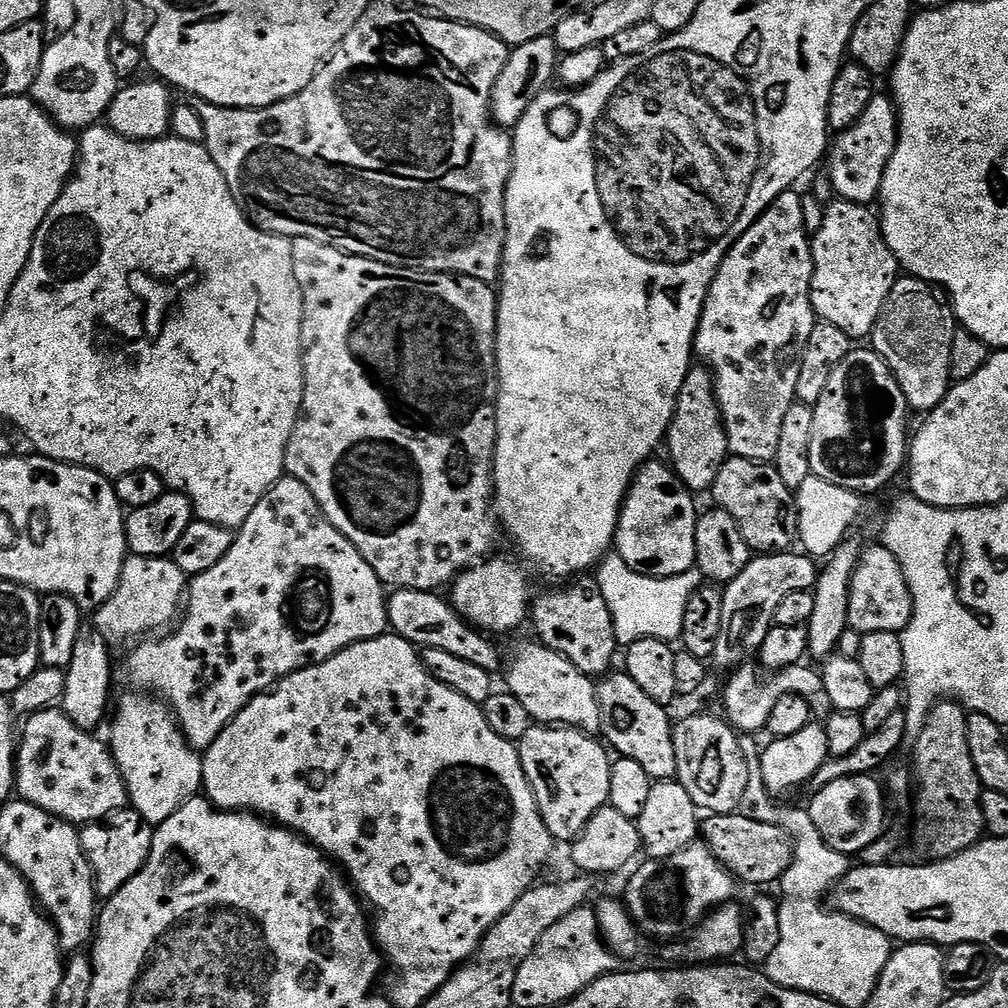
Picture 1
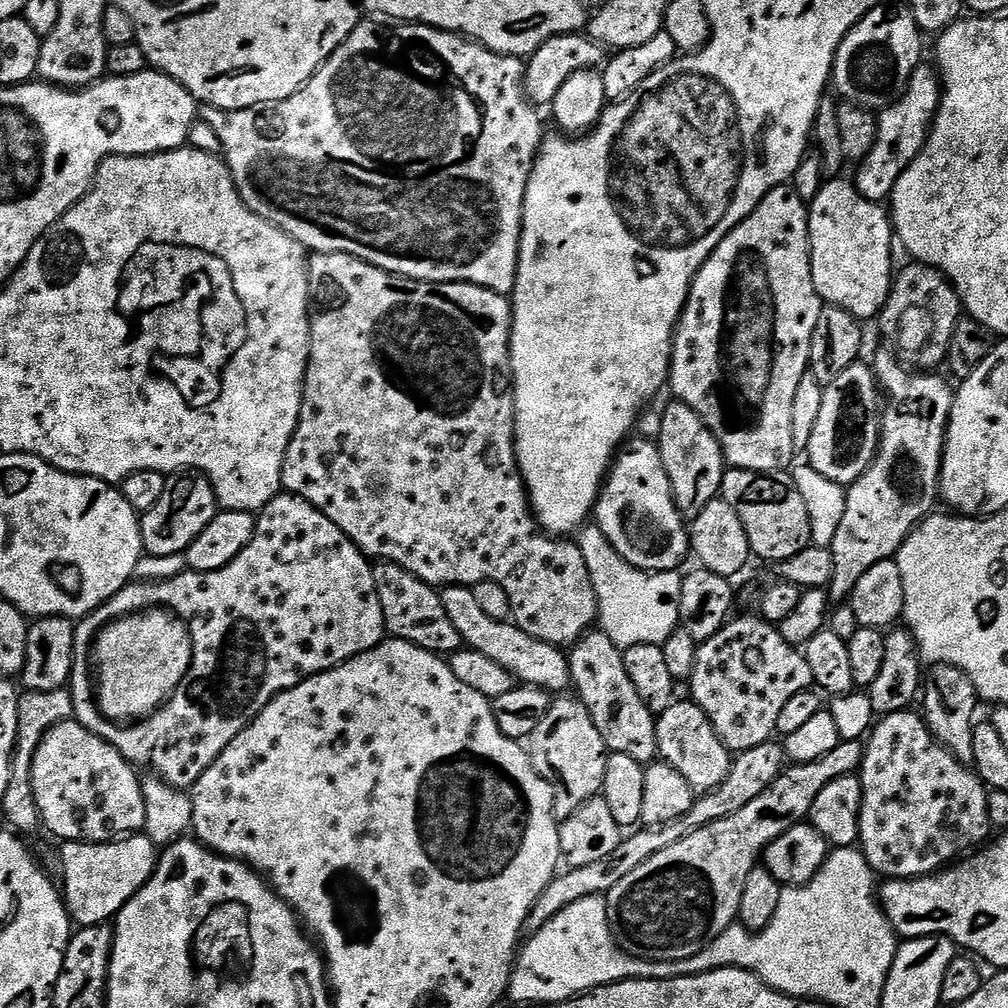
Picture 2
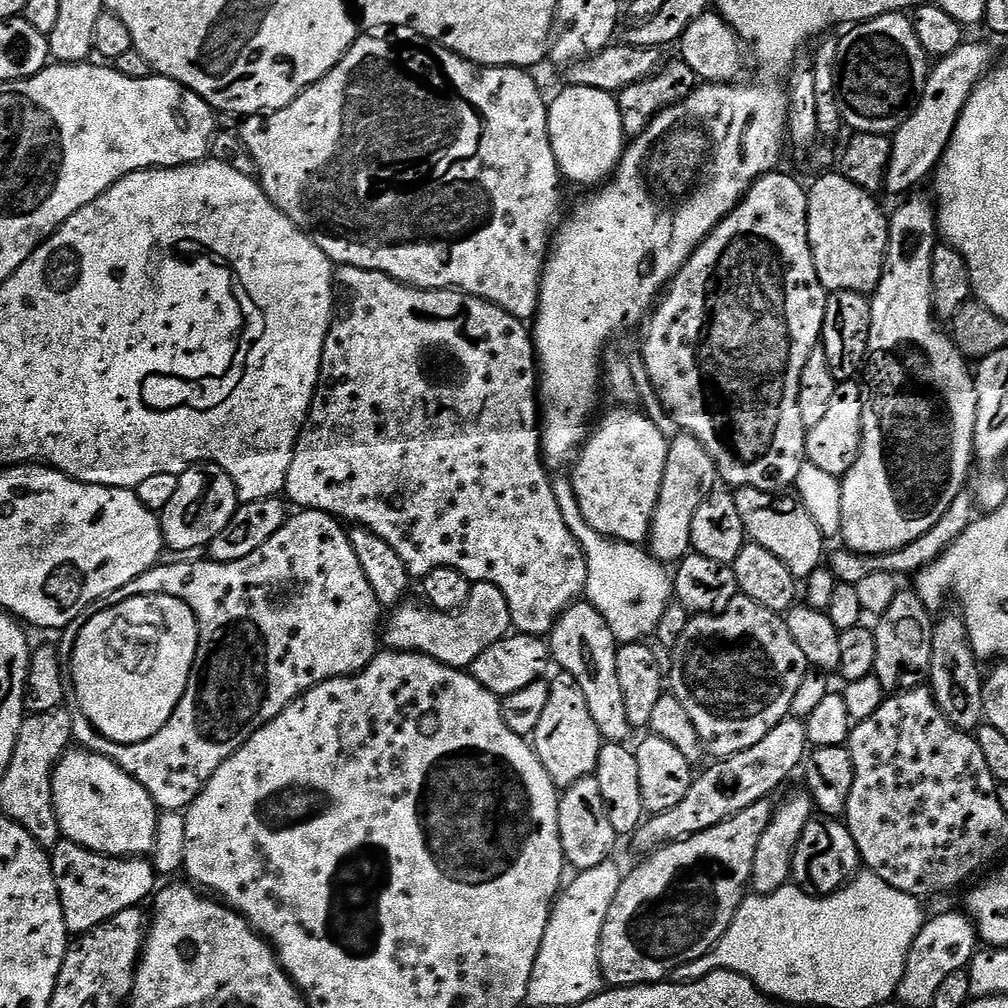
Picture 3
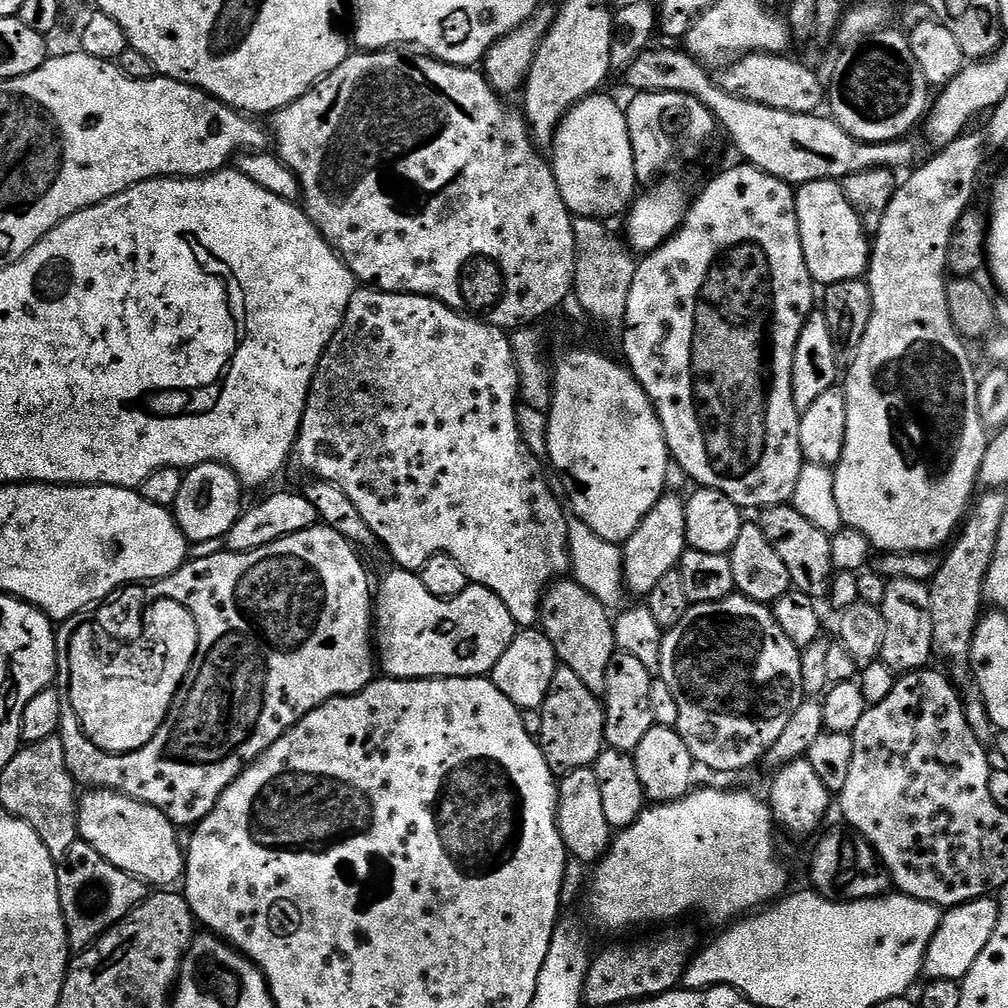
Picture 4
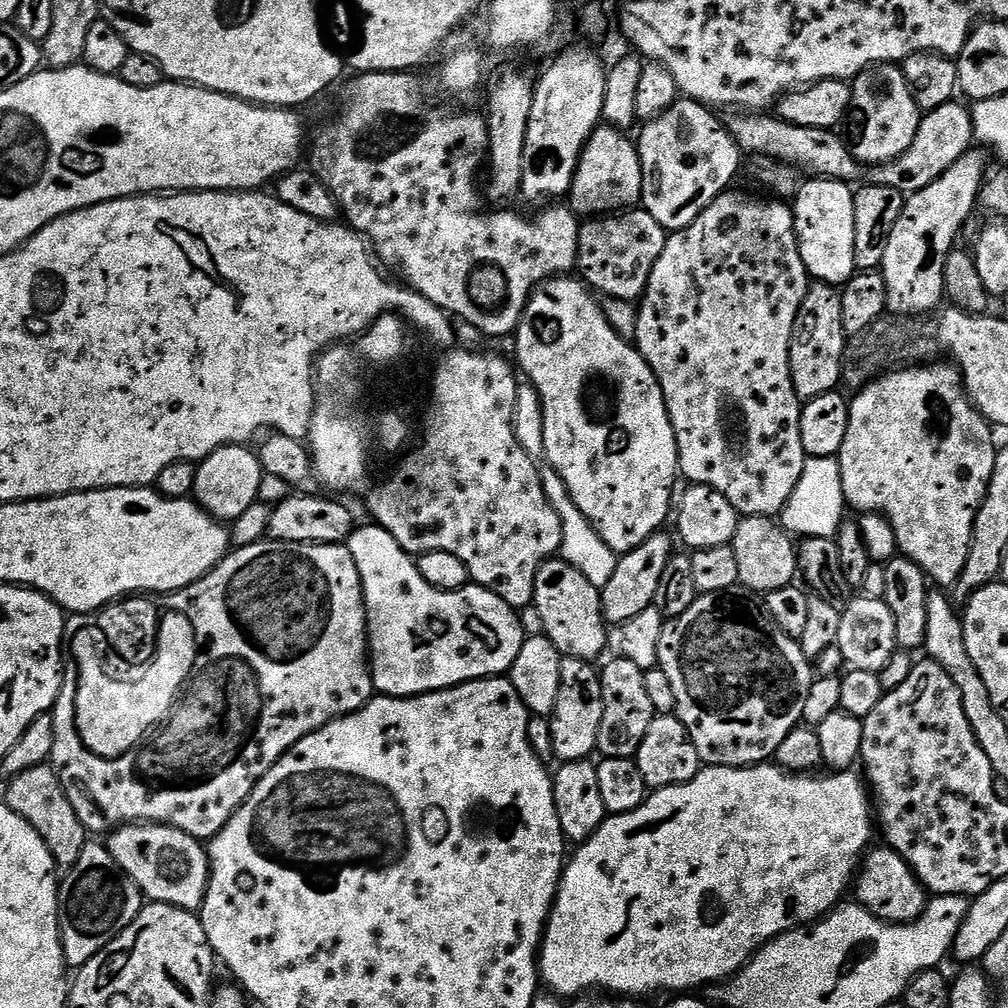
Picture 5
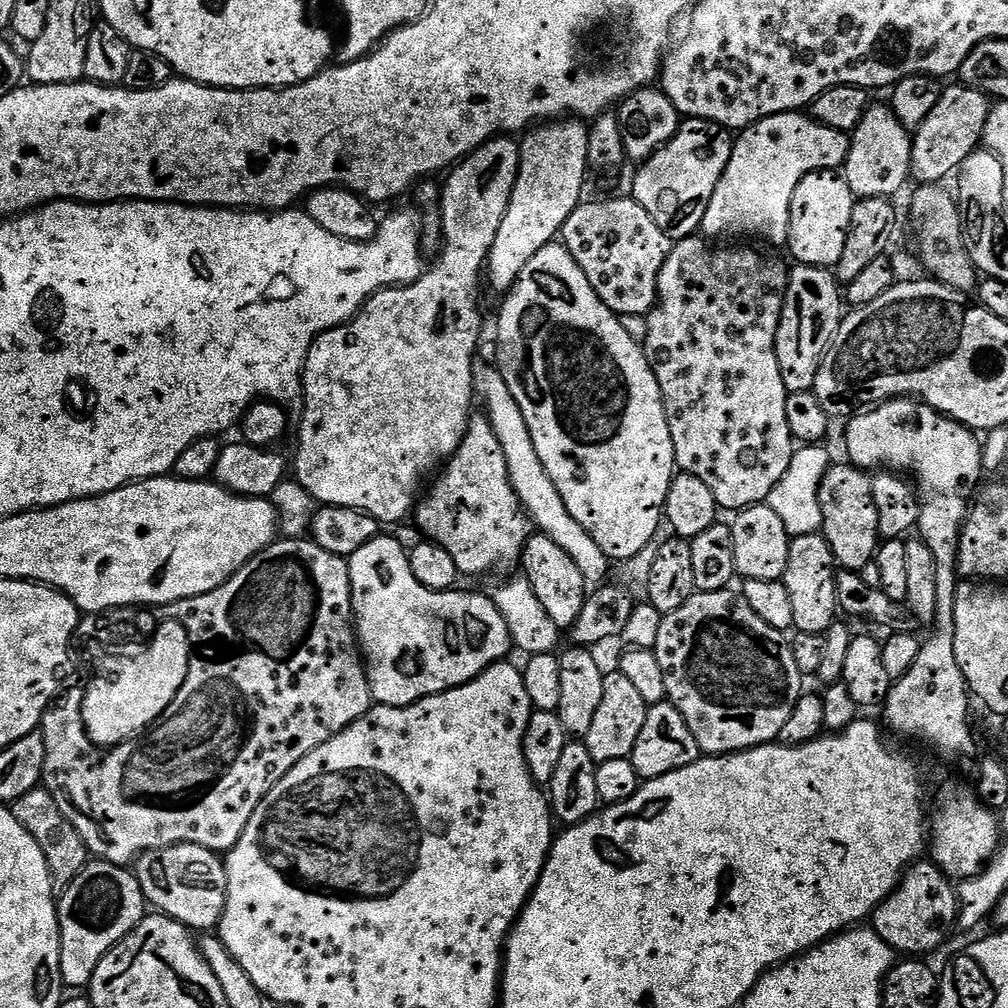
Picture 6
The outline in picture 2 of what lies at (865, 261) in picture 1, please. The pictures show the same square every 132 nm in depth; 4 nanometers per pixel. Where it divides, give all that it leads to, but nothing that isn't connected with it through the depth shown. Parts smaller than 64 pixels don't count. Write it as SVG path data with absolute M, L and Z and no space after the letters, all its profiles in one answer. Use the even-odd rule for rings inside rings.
M844 178L821 183L816 197L808 204L808 249L814 290L825 305L846 310L861 322L867 322L871 316L879 317L892 292L892 244L894 229L889 209L883 203L867 200L855 183L847 184Z

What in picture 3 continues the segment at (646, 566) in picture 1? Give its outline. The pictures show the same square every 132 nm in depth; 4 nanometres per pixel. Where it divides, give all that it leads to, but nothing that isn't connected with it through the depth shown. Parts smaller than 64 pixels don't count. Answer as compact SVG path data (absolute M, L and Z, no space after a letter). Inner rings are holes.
M635 407L610 408L601 418L600 425L587 433L575 457L576 465L573 466L572 472L570 471L572 489L578 498L578 510L582 510L582 518L586 518L588 525L598 530L598 534L627 544L643 545L647 541L648 531L652 528L652 515L656 509L658 494L662 490L670 440L660 434L657 426Z

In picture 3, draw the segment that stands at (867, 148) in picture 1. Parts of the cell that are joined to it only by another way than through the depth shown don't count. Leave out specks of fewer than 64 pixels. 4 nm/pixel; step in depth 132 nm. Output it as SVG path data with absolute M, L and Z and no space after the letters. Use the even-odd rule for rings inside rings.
M965 42L958 46L958 50L954 50L948 56L941 56L935 61L934 67L928 73L928 81L918 106L912 111L910 118L906 118L906 122L896 129L891 137L892 153L888 163L888 171L884 174L884 188L887 191L890 190L894 195L903 197L908 194L903 194L903 192L910 191L915 184L920 184L927 176L929 179L933 175L936 165L944 159L944 152L948 149L948 143L954 134L954 126L958 122L958 118L962 114L970 94L976 88L976 83L980 80L980 77L984 75L986 69L993 63L993 60L991 60L992 48L990 45Z

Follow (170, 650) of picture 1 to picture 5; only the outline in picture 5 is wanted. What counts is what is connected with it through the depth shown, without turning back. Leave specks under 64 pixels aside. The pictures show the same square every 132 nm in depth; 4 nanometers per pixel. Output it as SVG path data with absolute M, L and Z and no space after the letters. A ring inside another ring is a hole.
M261 538L257 544L248 544L245 548L229 551L218 566L214 566L198 582L186 586L177 592L167 593L163 597L163 607L169 612L185 615L190 620L196 635L196 661L192 672L185 681L171 712L166 717L166 723L157 731L152 741L141 743L130 749L124 756L108 760L90 751L76 729L75 707L57 706L50 715L54 722L54 750L50 763L58 778L62 782L62 790L66 790L66 798L76 807L85 828L95 830L100 820L92 816L92 804L108 820L117 820L117 825L147 822L150 824L168 824L172 828L190 834L201 842L211 841L222 826L246 802L246 798L254 790L254 786L263 776L273 768L282 757L290 751L306 734L316 732L322 726L329 724L337 716L348 716L356 712L362 705L368 703L374 695L372 686L372 670L370 667L370 653L368 651L368 615L364 609L364 591L358 574L358 566L350 554L347 543L343 544L303 544L302 542L282 542Z

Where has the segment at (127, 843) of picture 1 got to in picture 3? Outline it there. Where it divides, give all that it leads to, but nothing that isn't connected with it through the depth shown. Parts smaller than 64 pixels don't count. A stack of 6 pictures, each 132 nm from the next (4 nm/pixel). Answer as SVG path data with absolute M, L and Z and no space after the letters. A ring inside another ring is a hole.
M61 839L55 848L51 849L50 859L52 873L58 886L58 894L62 902L62 914L69 933L83 934L93 932L102 922L114 918L114 914L122 914L122 910L143 905L144 899L151 897L157 891L158 873L152 867L148 858L121 858L119 856L104 856L101 852L91 852L89 848L78 846L74 842Z

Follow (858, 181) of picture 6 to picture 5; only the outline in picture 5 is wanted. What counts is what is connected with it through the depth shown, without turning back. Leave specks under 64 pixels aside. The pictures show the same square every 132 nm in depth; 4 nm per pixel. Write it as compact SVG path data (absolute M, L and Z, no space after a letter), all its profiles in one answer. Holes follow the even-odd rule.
M899 63L872 64L851 81L852 106L848 110L846 143L854 159L864 166L896 160L914 142L922 119L919 106L912 98L912 88Z

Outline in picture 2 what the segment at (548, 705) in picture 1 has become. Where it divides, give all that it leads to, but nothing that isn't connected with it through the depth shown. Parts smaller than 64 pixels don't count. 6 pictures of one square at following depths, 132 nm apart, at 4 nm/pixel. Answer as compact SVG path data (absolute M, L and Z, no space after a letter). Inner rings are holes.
M453 584L440 592L442 606L446 606L446 614L450 614L450 622L458 630L461 641L475 652L486 654L486 658L494 658L498 666L511 672L517 681L533 689L545 688L552 694L564 694L572 684L572 671L568 665L568 656L557 645L547 644L538 638L530 638L530 634L523 632L514 622L495 620L486 614L479 595L475 596L471 587L463 584Z

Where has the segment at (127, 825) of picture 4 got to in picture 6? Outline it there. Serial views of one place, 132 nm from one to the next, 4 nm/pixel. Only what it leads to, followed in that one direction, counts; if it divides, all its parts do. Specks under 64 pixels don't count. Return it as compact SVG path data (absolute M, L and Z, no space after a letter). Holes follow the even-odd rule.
M179 844L162 850L145 852L134 864L134 875L144 892L144 899L153 909L159 910L171 920L177 920L189 930L212 930L219 925L224 907L228 901L228 869L225 861L219 855L202 846L193 844Z

